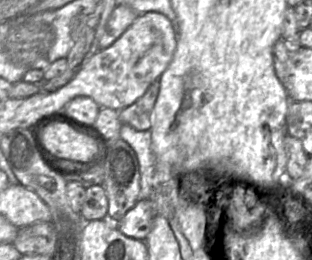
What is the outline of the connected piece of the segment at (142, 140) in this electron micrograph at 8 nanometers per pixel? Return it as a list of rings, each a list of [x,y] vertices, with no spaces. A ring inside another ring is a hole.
[[[122,123],[119,137],[132,147],[138,159],[140,169],[138,201],[149,199],[155,173],[151,132],[150,130],[138,131],[130,125]]]

